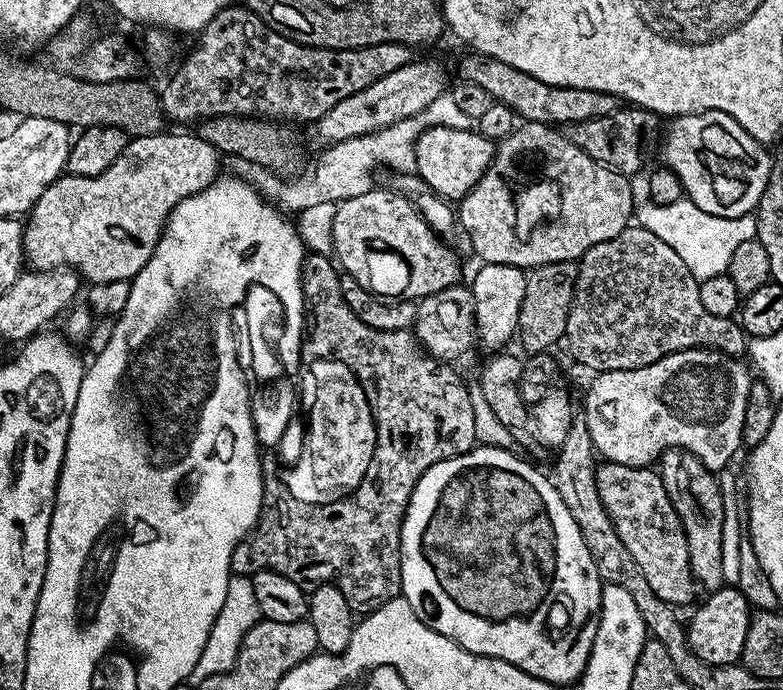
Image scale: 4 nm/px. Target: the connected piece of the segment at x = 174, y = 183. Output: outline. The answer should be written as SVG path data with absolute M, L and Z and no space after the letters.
M163 130L157 133L156 136L129 139L127 146L122 150L122 154L119 154L117 160L108 169L103 170L102 174L98 174L97 177L80 177L62 174L53 184L46 186L42 198L38 198L38 202L32 205L31 212L27 213L26 223L23 225L24 259L27 267L38 272L65 266L75 268L89 285L130 282L133 280L138 274L138 270L142 270L142 266L146 266L146 262L150 262L150 254L154 254L154 250L158 246L161 236L164 235L164 225L168 223L168 216L174 210L174 206L178 202L182 202L187 196L193 196L194 194L198 194L203 188L210 187L212 181L217 179L218 173L221 171L219 168L222 156L210 142L204 141L198 134L192 133L191 136L188 133L191 131L188 130L176 131L180 132Z

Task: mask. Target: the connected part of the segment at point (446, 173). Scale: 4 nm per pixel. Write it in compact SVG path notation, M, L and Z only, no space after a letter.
M425 128L416 140L415 175L445 201L459 202L476 185L478 178L482 178L495 153L496 144L472 128Z

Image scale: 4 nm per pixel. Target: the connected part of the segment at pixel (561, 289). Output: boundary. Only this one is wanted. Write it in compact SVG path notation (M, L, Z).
M571 260L550 262L531 269L526 275L526 294L522 294L522 310L518 314L516 330L518 341L525 348L525 353L535 354L549 351L565 339L564 331L568 321L568 311L576 289L577 265Z

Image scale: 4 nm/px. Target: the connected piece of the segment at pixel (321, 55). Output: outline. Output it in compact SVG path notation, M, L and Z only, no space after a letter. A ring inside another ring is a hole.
M229 6L221 10L218 14L214 14L214 18L210 18L207 26L199 32L195 37L196 45L192 48L192 53L184 60L184 65L173 74L168 80L168 85L159 93L160 108L165 117L169 121L177 120L177 125L192 126L197 122L214 119L216 116L240 116L240 117L260 117L269 120L309 120L315 122L320 117L326 115L334 106L338 106L338 102L342 102L342 98L350 98L350 94L358 94L358 90L366 90L366 86L370 86L374 82L378 82L378 78L386 78L386 74L398 70L398 66L406 66L409 60L413 59L414 52L409 45L406 44L379 44L378 46L366 46L365 48L351 48L350 50L330 50L329 48L315 48L314 46L306 46L294 42L290 38L286 38L282 34L278 34L271 26L262 18L258 18L258 14L254 14L249 8L243 6Z

